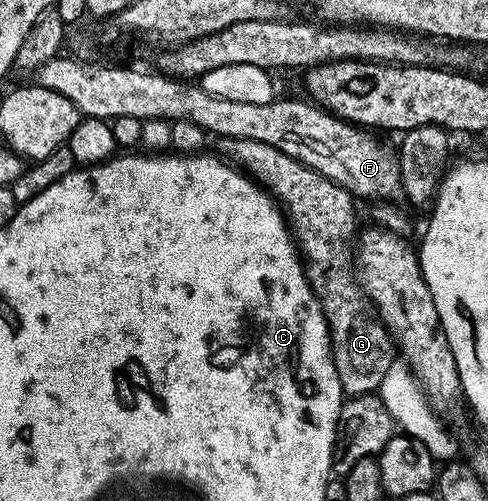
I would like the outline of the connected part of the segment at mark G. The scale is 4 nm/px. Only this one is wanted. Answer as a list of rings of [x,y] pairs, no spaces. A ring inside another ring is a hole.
[[[220,138],[217,145],[220,150],[218,153],[226,161],[242,168],[248,178],[255,179],[279,203],[283,217],[287,219],[291,236],[295,239],[299,257],[303,259],[303,273],[307,275],[307,283],[311,285],[311,291],[315,293],[315,299],[323,309],[331,333],[331,359],[337,368],[337,380],[341,380],[344,395],[376,393],[381,380],[385,380],[385,372],[389,372],[389,368],[397,361],[397,347],[386,324],[375,313],[374,306],[367,301],[367,296],[355,277],[353,243],[357,238],[356,199],[343,186],[338,186],[333,180],[321,176],[321,172],[301,164],[301,160],[293,160],[293,156],[285,156],[285,152],[272,148],[270,144],[261,144],[261,140]]]

